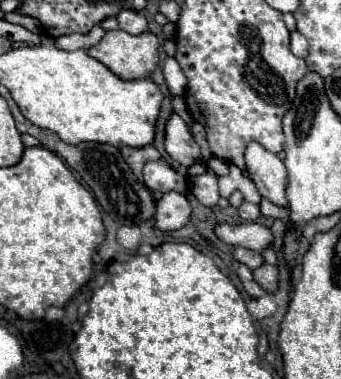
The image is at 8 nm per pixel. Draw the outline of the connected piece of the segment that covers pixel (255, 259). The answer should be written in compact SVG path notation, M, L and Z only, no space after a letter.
M235 247L235 259L237 259L239 263L247 265L251 271L257 269L257 267L261 267L261 265L265 263L263 257L261 257L261 253L255 253L255 251L245 249L245 247Z

